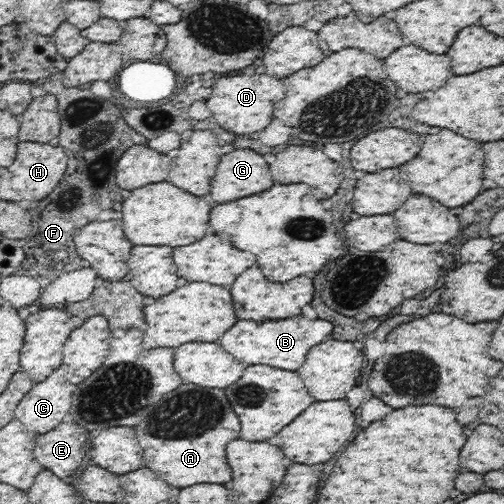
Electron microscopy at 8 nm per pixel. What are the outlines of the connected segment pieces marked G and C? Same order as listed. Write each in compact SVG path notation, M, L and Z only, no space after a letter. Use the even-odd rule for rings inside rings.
M250 149L223 154L215 172L210 196L216 204L264 192L275 184L263 155Z
M62 364L48 378L35 383L18 403L14 418L35 435L54 430L71 409L73 392L77 389L68 380L70 376L72 369Z

